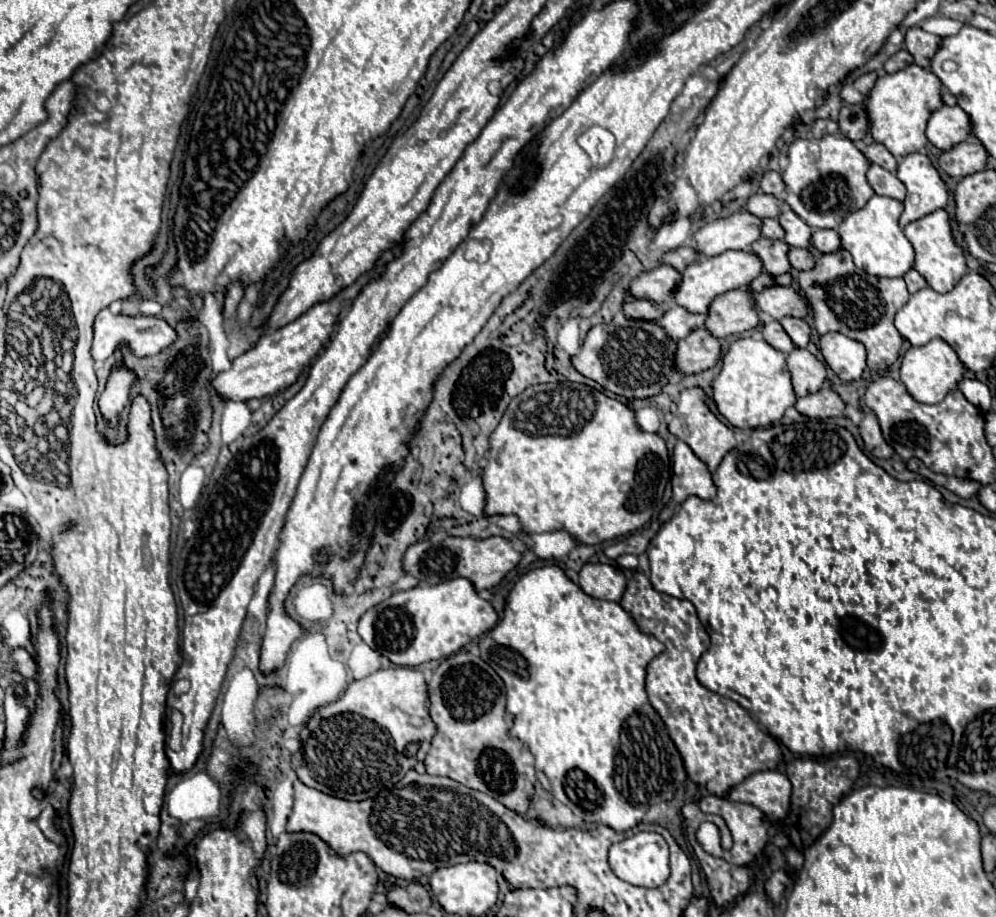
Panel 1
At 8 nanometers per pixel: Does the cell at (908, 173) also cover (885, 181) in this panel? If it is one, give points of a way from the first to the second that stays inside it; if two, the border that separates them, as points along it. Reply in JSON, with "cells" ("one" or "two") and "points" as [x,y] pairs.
{"cells":"two","points":[[896,173],[896,176],[898,176],[898,178],[906,185],[907,196],[906,199],[903,201]]}

